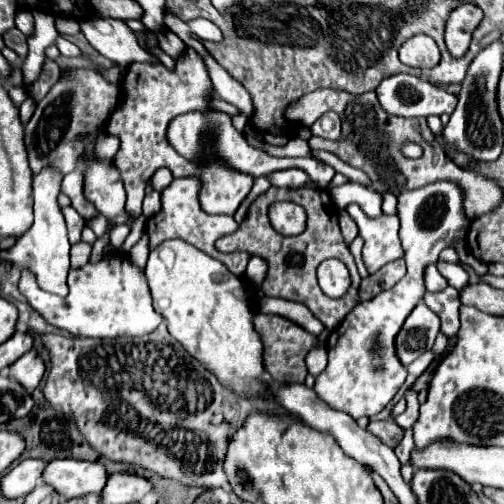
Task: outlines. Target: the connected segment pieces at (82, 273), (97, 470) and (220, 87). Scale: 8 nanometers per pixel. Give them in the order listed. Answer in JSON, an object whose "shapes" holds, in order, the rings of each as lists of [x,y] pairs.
{"shapes":[[[[115,252],[109,258],[101,258],[99,262],[89,262],[81,268],[71,268],[69,294],[65,298],[41,290],[35,274],[29,268],[21,268],[19,292],[27,298],[27,304],[35,312],[39,312],[51,326],[67,330],[73,336],[135,338],[153,332],[163,322],[163,316],[153,310],[145,272],[139,266],[135,266],[129,260],[129,256],[123,252]]],[[[53,460],[43,472],[43,480],[51,484],[65,500],[85,494],[99,494],[107,484],[107,470],[103,462],[89,460]]],[[[207,54],[203,56],[203,60],[207,60],[207,68],[211,68],[211,82],[215,84],[215,92],[219,98],[223,98],[225,102],[237,106],[247,118],[251,118],[255,114],[255,106],[251,102],[249,92],[245,90],[243,84],[239,84],[233,76],[229,76],[217,62],[213,62],[213,58],[209,58]]]]}

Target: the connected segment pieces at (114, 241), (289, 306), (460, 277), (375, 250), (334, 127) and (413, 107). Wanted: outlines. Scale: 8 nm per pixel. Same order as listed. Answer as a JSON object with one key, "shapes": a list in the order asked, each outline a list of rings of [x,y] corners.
{"shapes":[[[[127,224],[115,226],[115,228],[111,230],[111,246],[113,246],[115,250],[119,250],[119,248],[123,246],[123,242],[125,242],[127,234],[129,234],[129,226],[127,226]]],[[[261,298],[259,302],[259,312],[271,312],[277,316],[283,316],[295,324],[299,324],[303,330],[311,332],[311,334],[319,334],[325,330],[325,326],[311,314],[311,310],[307,310],[303,304],[291,302],[291,300],[279,300],[279,298]]],[[[437,262],[435,264],[439,268],[439,272],[443,272],[443,276],[447,276],[449,284],[457,290],[465,288],[469,282],[469,272],[461,266],[461,264],[449,264],[449,262]]],[[[357,204],[347,206],[347,212],[357,222],[359,234],[365,240],[363,260],[369,274],[375,274],[381,266],[403,258],[397,216],[381,214],[379,218],[369,218]]],[[[325,112],[313,126],[311,126],[311,132],[315,136],[321,136],[321,138],[327,138],[327,140],[339,140],[341,136],[341,120],[335,112]]],[[[411,74],[389,76],[377,86],[375,92],[385,112],[403,118],[451,114],[457,104],[453,94]]]]}

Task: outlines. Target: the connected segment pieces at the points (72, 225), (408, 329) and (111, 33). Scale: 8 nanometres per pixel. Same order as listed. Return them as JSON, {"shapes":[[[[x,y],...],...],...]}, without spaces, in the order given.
{"shapes":[[[[63,208],[65,220],[67,220],[67,228],[69,228],[69,240],[71,244],[77,244],[81,240],[81,230],[85,226],[85,220],[75,212],[75,208]]],[[[423,302],[413,308],[395,340],[399,360],[403,360],[405,366],[409,366],[417,356],[433,348],[439,334],[439,324],[439,316]]],[[[95,16],[81,20],[79,24],[91,46],[121,68],[129,68],[133,62],[155,62],[155,58],[139,42],[137,34],[123,20]]]]}

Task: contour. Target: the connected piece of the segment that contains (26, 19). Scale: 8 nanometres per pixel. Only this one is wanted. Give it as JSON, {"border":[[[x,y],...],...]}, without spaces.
{"border":[[[19,10],[19,16],[17,16],[17,28],[23,32],[23,34],[27,34],[27,36],[31,36],[33,34],[33,14],[31,14],[31,10]]]}

